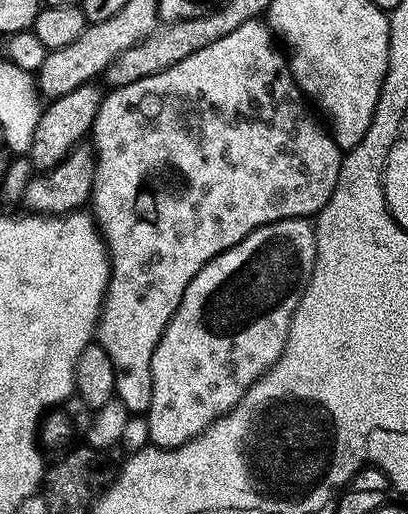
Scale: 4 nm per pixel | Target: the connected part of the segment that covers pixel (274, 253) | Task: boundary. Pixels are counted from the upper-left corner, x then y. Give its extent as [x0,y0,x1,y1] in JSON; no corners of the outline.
[144,219,318,447]

